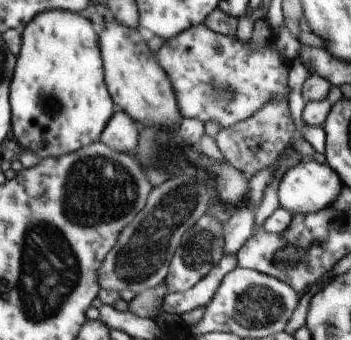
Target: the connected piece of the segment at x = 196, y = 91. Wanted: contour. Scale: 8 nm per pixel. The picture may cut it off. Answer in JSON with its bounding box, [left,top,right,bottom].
[155,23,292,128]

